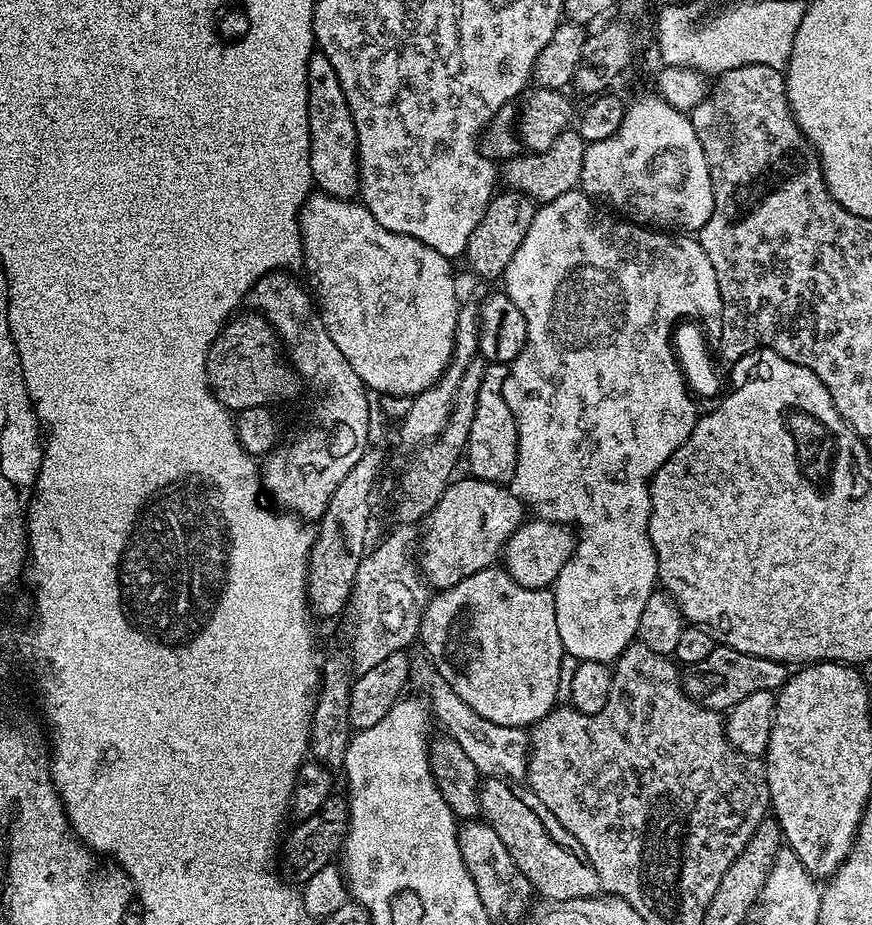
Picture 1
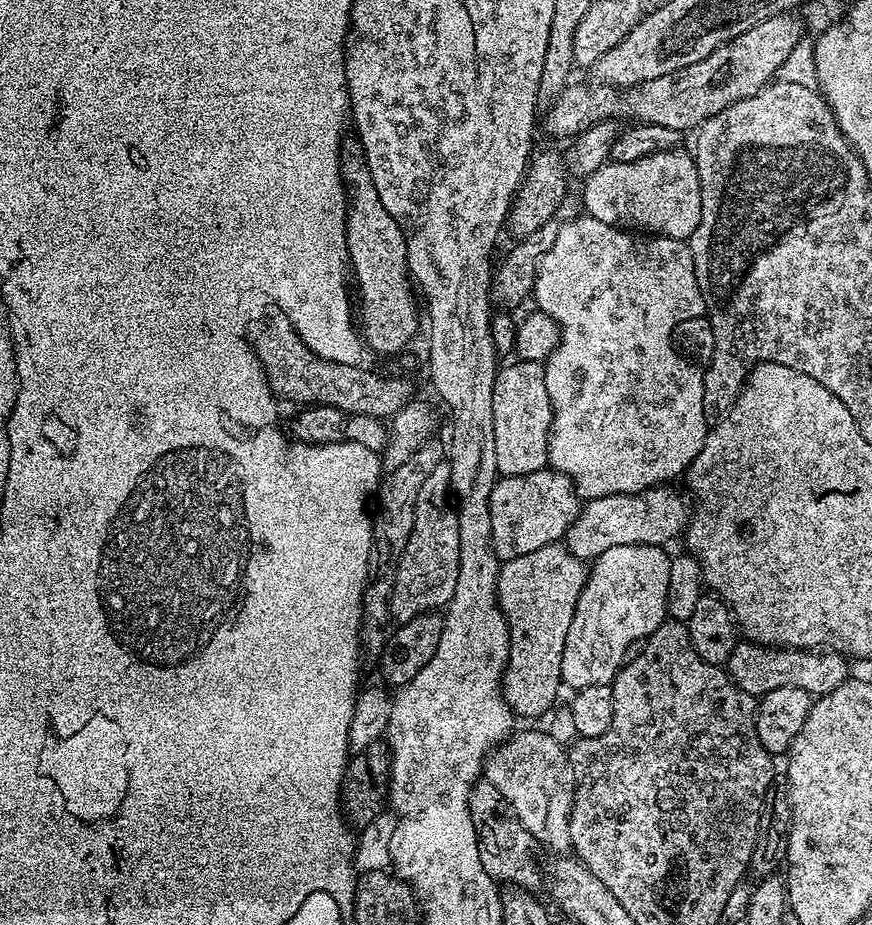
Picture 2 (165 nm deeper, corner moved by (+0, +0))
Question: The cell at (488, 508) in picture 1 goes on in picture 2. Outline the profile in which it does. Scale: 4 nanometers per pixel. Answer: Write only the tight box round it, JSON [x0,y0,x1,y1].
[488,466,582,561]

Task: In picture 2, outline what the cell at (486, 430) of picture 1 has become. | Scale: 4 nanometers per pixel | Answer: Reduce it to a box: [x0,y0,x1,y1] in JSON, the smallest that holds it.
[494,359,552,476]

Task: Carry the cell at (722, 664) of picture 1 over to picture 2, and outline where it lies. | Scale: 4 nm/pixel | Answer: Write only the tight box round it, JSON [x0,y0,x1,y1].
[726,642,849,698]

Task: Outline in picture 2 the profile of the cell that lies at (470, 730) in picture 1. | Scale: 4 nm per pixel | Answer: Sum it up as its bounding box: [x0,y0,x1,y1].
[482,731,576,854]

